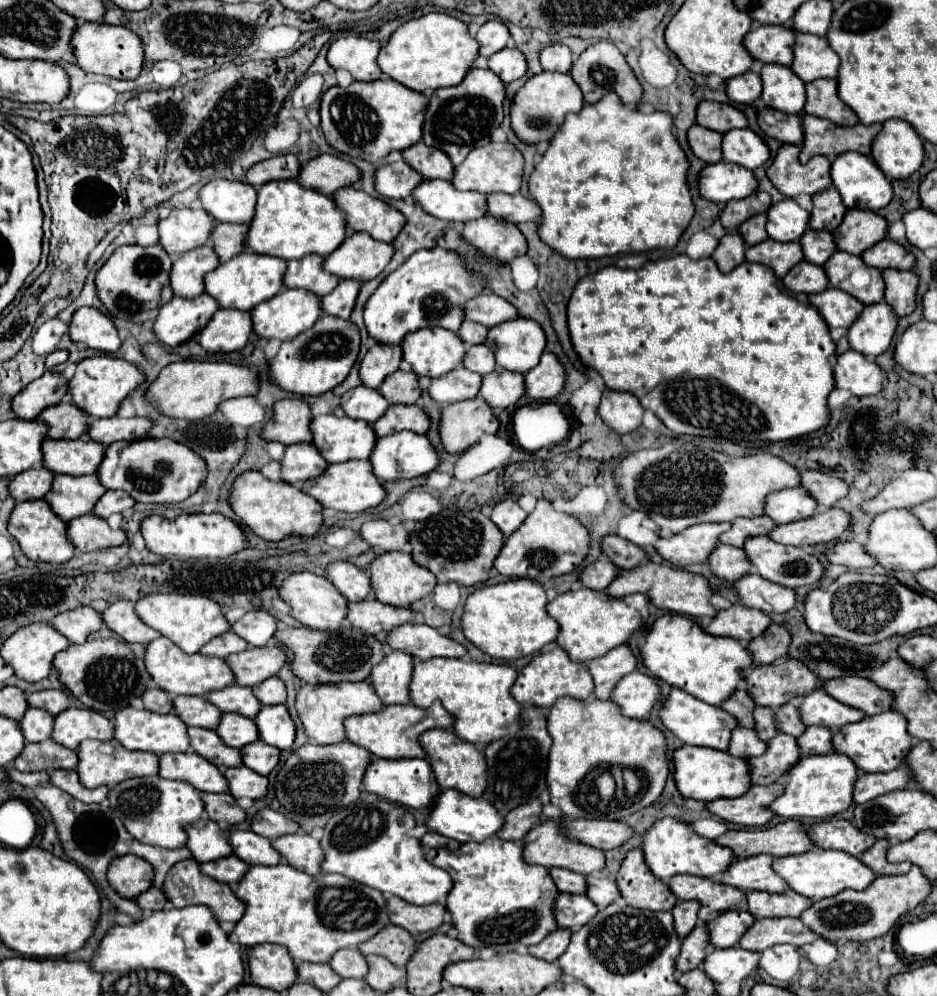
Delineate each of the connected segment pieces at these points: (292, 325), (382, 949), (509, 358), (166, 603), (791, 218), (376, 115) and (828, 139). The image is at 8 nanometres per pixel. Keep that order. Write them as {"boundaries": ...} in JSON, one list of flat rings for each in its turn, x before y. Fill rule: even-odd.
{"boundaries":[[[284,288,278,296,258,304,252,310,252,322,254,322,254,332,260,338,286,340,286,338,294,338,300,332,312,328,314,322,320,318,320,314,322,314,322,308,320,308,320,296,318,294,308,292,304,288]],[[394,924,382,928,382,932,378,932,378,936,366,940,364,944,358,946,358,950,368,956,368,954,376,954,376,956,384,956,388,958,394,966,402,968,406,966,406,960,410,960,410,956,416,950,414,938,410,934,406,934,406,930,396,928]],[[516,318,490,328,488,344,494,348,500,368,526,374,540,362,546,348,546,334,538,322]],[[150,594,136,602,136,614,144,624,158,630,162,636,172,640,186,654,196,654,212,636,230,630,230,624,220,612,220,604,206,596,194,594]],[[786,198,770,206,766,230,768,236,778,242,792,242,804,234,804,230,808,228,808,220,810,214,804,208,800,208,794,200]],[[392,78,374,82,352,82,346,88,334,86,324,92,320,116,322,132,332,148,342,154,382,164,384,156,394,150,406,150,422,140,422,126,428,98,410,88,402,88]],[[804,114,804,144,800,152,800,162,806,164,812,156,818,154,834,160,838,154,848,150,870,154,872,140,880,130,882,124,856,124,852,128,844,128,836,126,830,120]]]}

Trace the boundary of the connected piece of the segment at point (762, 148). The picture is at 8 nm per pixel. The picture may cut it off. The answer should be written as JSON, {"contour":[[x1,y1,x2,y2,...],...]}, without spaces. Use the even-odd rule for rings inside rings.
{"contour":[[750,128,726,132,724,142,722,142,722,152,724,152,726,162,740,164,748,170,762,166,770,158,770,148]]}

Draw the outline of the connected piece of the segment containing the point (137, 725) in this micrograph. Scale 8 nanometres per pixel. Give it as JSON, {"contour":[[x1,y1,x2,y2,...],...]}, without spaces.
{"contour":[[122,708,120,712,116,712,116,718,114,718,114,740,118,740,128,750,144,750,144,752,154,752,158,756,166,752,186,752,190,748,186,726,182,726,182,720,178,720,178,716,174,716,172,712,154,714,146,710]]}

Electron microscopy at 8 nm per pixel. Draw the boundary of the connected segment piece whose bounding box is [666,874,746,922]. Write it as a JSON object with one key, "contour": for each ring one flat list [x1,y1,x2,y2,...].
{"contour":[[678,874,672,876,666,884,678,900,700,902,698,918,702,922,710,922,716,918,716,914,722,914,726,910,746,910,746,894,742,890,718,884,710,878]]}

